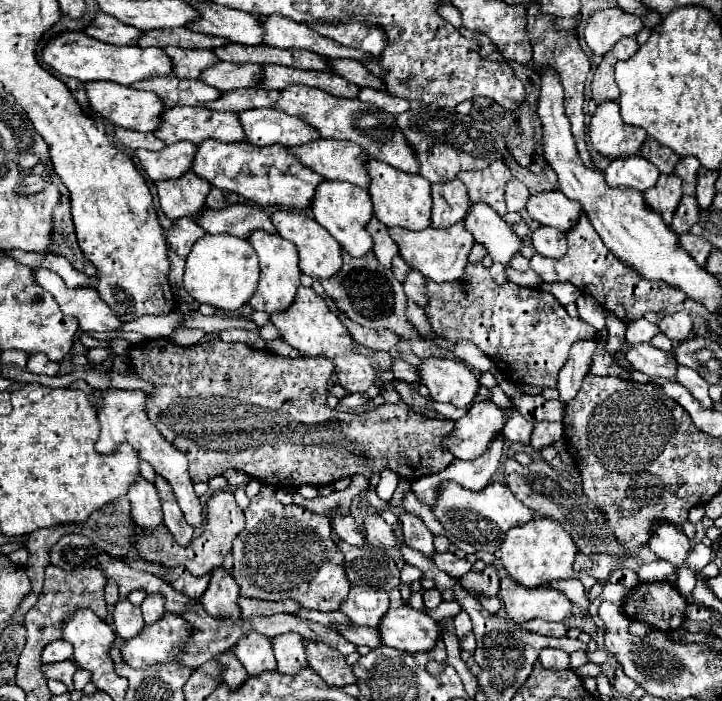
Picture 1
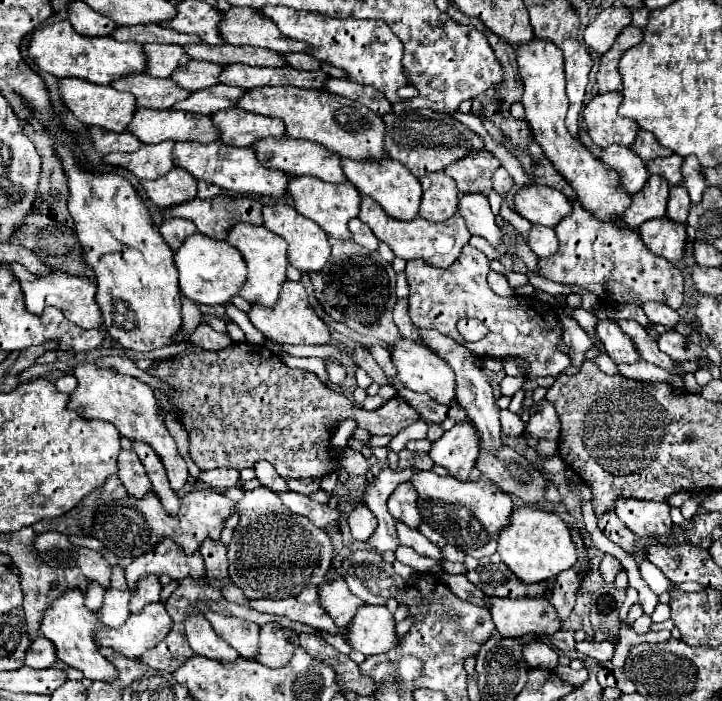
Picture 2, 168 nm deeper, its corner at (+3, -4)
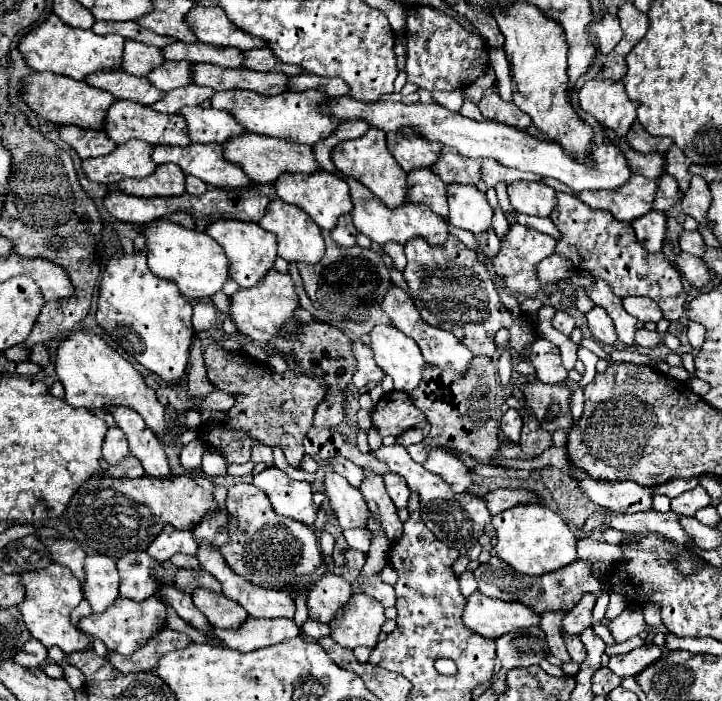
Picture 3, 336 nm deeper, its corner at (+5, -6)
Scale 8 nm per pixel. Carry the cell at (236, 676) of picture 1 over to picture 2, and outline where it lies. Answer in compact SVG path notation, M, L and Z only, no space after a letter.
M190 616L184 622L184 626L188 644L196 654L202 654L208 660L218 660L224 664L238 660L238 652L232 646L228 646L222 638L218 638L218 634L214 634L210 622L204 616Z

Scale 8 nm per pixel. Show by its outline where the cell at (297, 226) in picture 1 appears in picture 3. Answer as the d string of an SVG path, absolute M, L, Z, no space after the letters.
M272 200L266 208L266 214L258 222L264 230L276 234L278 242L278 256L282 256L288 262L308 262L316 264L324 256L324 238L320 234L320 228L316 222L298 206L292 206L284 200Z

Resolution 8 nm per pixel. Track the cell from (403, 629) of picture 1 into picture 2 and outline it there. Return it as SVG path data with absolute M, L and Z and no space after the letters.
M362 606L348 630L350 646L366 656L382 654L402 644L402 636L396 634L394 614L386 606Z

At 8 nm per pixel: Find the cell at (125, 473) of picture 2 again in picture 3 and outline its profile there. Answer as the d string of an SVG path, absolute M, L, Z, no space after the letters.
M110 426L106 436L104 436L104 444L102 444L102 456L108 464L118 464L126 454L128 454L128 442L124 432L118 426Z

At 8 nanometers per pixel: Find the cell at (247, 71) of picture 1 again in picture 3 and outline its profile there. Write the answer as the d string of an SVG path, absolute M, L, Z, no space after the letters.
M164 62L154 68L146 78L152 86L164 92L192 84L192 72L188 62Z

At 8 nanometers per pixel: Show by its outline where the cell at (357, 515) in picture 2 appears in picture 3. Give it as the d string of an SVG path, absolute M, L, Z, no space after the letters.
M328 470L324 478L324 492L344 530L364 528L364 520L368 520L370 512L358 488L352 488L348 480L344 480L344 476Z

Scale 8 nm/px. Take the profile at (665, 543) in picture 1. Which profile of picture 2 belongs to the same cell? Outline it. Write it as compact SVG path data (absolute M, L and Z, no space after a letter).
M620 498L614 508L616 516L640 538L668 538L672 536L670 506L666 502L638 502Z

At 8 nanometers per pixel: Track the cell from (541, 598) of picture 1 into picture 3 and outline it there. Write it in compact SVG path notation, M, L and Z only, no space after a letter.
M478 590L468 598L462 620L468 630L492 640L512 632L512 628L530 628L540 624L540 616L536 616L530 608L516 602L488 598Z

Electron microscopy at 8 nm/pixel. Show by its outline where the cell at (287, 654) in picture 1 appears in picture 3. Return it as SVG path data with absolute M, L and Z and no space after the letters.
M248 616L244 624L232 630L224 628L212 628L214 634L228 646L238 652L252 652L258 648L266 648L278 642L284 642L288 638L300 636L298 626L290 618L280 620L268 620L268 618L252 618Z

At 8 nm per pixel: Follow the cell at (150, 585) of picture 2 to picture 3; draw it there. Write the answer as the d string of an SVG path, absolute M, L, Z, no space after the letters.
M128 552L118 560L120 596L130 600L146 600L154 596L156 584L164 576L164 568L152 560L148 552Z

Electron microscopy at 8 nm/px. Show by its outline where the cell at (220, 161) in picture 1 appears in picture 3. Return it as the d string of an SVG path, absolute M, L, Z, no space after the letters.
M188 144L184 148L180 148L180 146L154 146L152 160L156 164L174 162L182 168L184 174L192 174L214 188L244 188L250 184L248 176L244 176L242 168L238 164L224 160L224 150L220 144Z

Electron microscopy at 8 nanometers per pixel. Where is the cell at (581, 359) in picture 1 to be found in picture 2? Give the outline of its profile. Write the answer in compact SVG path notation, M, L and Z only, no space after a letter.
M558 312L558 316L562 316L562 324L566 326L566 330L564 330L564 344L568 346L570 364L572 366L582 366L582 362L586 360L586 352L590 350L590 346L594 346L594 342L578 326L578 322L574 318L568 318L562 312Z

